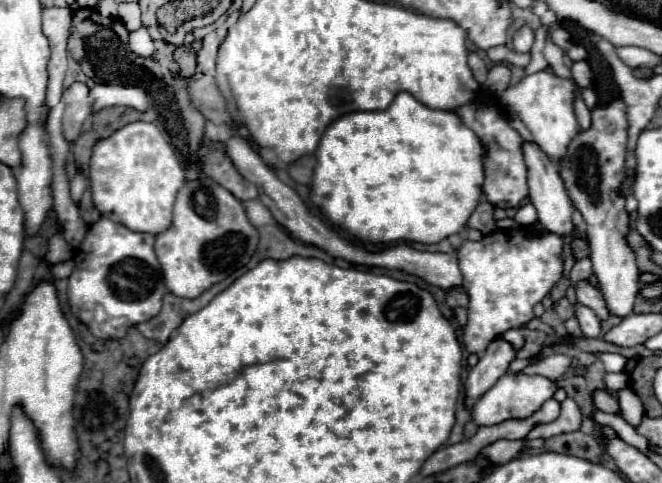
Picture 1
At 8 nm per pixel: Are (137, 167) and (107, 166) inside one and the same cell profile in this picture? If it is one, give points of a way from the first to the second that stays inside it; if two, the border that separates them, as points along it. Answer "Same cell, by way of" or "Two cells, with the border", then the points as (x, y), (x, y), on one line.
Same cell, by way of (127, 166)

